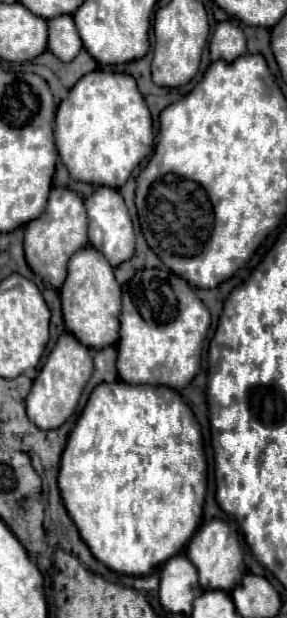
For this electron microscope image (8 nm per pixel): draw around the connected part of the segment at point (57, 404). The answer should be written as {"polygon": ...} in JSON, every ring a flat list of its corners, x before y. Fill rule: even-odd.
{"polygon":[[63,333,49,353,45,365,33,381,33,389,27,395,27,417,39,429,57,429,63,425,75,411,81,391,93,373,93,355,91,349,81,345,71,333]]}

